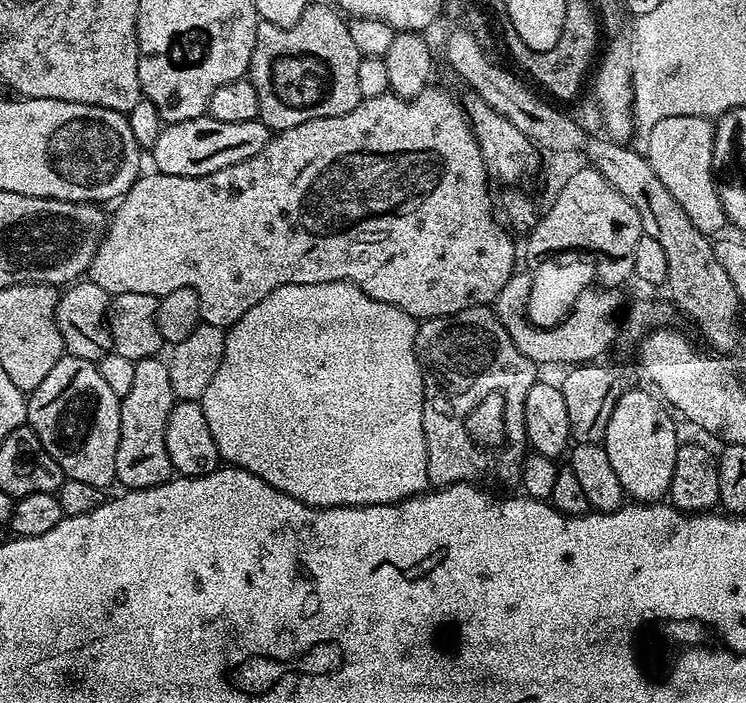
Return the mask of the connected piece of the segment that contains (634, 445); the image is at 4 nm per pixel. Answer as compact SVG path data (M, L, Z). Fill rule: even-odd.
M640 388L633 392L621 391L602 441L610 457L610 466L614 466L618 482L622 482L625 497L636 502L660 502L668 496L678 447L673 413L665 407L659 395L648 392Z

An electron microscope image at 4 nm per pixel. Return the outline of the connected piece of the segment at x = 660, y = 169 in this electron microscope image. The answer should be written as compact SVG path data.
M675 116L662 118L646 134L646 157L654 172L673 195L694 227L712 238L726 228L728 215L720 201L720 190L712 166L712 143L716 133L713 121L707 116Z

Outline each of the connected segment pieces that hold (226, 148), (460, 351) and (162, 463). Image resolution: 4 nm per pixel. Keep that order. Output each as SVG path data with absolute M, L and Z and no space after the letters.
M207 114L178 122L177 124L164 124L158 134L158 142L150 149L150 156L154 163L155 171L162 174L174 174L175 176L205 176L214 170L222 170L226 166L234 166L234 162L246 162L246 158L254 158L268 145L270 130L259 118L250 122L218 122Z
M481 306L467 308L458 314L439 316L423 321L416 329L416 357L422 370L424 379L424 413L422 414L422 426L426 434L426 470L428 471L428 483L436 488L444 488L448 484L474 484L477 486L496 484L516 484L520 478L520 467L524 464L524 457L529 451L528 435L526 434L526 422L524 411L526 410L526 394L530 394L530 388L538 379L538 366L518 346L514 346L514 338L506 334L506 326L497 318L491 307Z
M159 355L137 360L134 366L134 386L130 386L130 394L122 397L120 402L120 437L116 455L116 480L124 483L125 489L149 488L173 479L174 469L170 462L170 454L166 454L166 422L170 418L170 410L175 403L177 403L177 398L170 386L170 370L167 363Z

